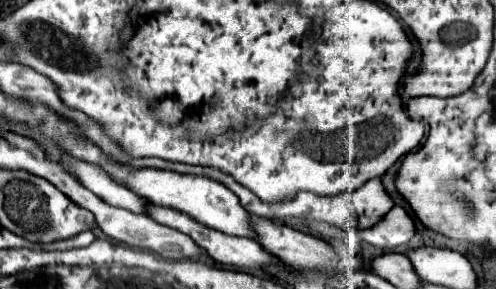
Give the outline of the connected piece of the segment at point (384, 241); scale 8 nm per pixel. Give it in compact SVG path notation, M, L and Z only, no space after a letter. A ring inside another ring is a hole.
M394 207L390 209L382 221L378 225L374 225L372 229L366 231L358 231L358 235L368 241L370 245L378 247L378 249L396 249L400 245L406 245L416 233L416 223L412 219L412 215L402 209L402 207Z

